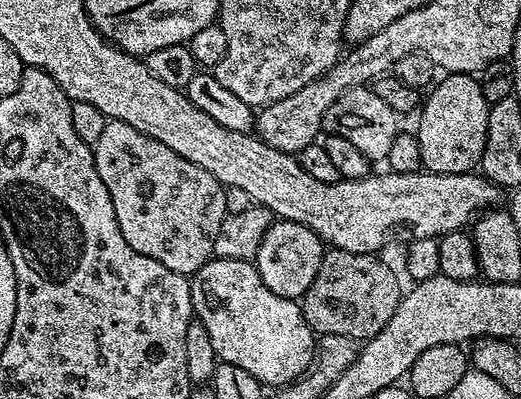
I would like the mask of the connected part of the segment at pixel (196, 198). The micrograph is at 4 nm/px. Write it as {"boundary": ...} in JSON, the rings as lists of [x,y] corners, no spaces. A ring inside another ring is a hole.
{"boundary":[[[109,120],[100,141],[92,144],[96,173],[112,197],[116,221],[124,241],[160,261],[172,273],[191,276],[214,255],[216,233],[226,219],[226,188],[208,169],[200,169],[192,161],[184,161],[180,153],[172,153],[168,145],[132,129],[124,121]]]}

